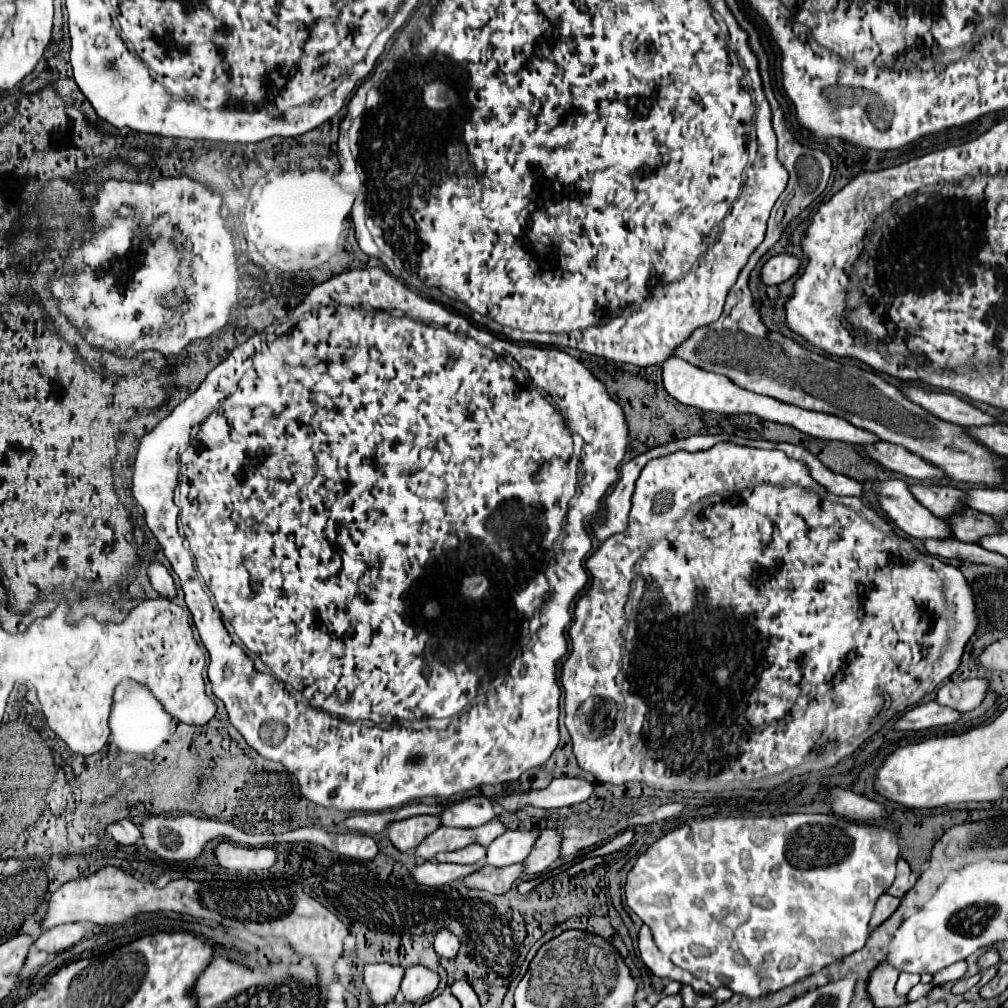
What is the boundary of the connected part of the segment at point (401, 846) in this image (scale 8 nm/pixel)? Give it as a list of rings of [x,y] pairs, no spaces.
[[[416,815],[388,825],[388,839],[398,851],[412,851],[426,835],[436,831],[440,819],[436,815]]]

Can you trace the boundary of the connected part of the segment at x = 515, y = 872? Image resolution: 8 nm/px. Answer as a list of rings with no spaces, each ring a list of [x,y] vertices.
[[[482,865],[478,871],[466,875],[462,883],[468,889],[482,889],[494,895],[506,893],[518,879],[522,877],[522,865],[508,865],[508,867],[490,867]]]

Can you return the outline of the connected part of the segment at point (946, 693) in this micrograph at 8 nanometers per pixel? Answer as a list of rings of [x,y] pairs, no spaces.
[[[984,679],[948,681],[938,689],[936,701],[956,711],[970,711],[982,703],[986,689],[988,689],[988,681]]]

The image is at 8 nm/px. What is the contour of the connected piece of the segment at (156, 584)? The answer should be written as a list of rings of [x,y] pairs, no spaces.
[[[158,561],[150,563],[150,565],[148,565],[148,577],[150,577],[152,587],[154,587],[160,595],[164,595],[164,597],[174,597],[174,595],[176,595],[176,587],[174,587],[172,575],[168,573],[168,569],[166,569],[162,563],[158,563]]]

